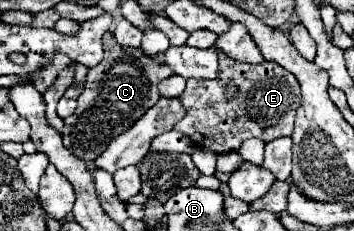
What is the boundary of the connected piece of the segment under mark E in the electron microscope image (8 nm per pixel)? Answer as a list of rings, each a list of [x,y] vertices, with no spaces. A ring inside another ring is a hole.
[[[219,53],[219,65],[221,77],[217,81],[187,81],[187,87],[179,97],[187,109],[187,115],[175,125],[175,129],[185,133],[193,143],[197,143],[197,147],[213,149],[213,153],[237,151],[249,137],[263,139],[265,143],[279,137],[289,137],[293,131],[297,107],[301,105],[297,79],[289,71],[269,61],[251,65],[225,57],[225,53]],[[229,81],[239,87],[239,95],[233,101],[225,95],[225,87]]]

